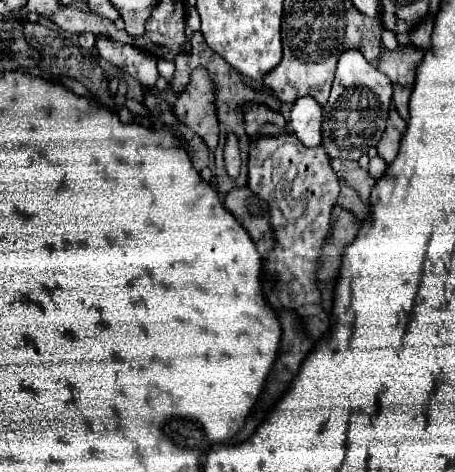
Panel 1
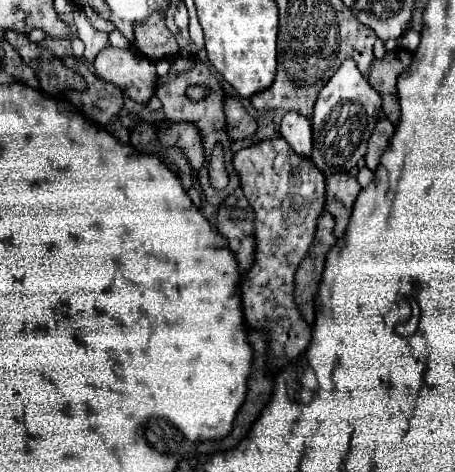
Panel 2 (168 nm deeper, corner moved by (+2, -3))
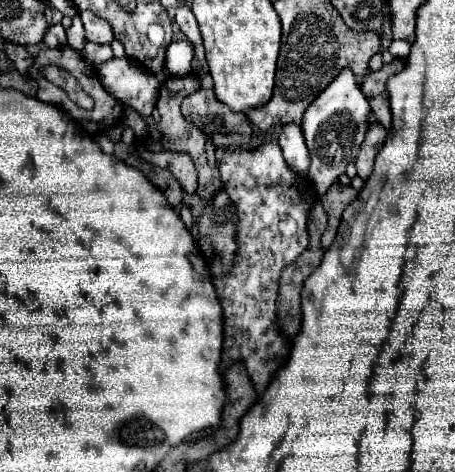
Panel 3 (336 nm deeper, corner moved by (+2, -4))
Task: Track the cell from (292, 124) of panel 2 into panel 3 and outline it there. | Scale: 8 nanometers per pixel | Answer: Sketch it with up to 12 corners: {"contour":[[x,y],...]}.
{"contour":[[297,124],[283,126],[277,142],[293,172],[307,178],[309,150]]}

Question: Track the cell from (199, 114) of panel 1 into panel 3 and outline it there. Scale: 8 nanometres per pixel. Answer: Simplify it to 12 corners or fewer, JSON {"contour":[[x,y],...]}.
{"contour":[[161,152],[153,164],[169,168],[183,192],[193,194],[197,174],[187,154]]}

